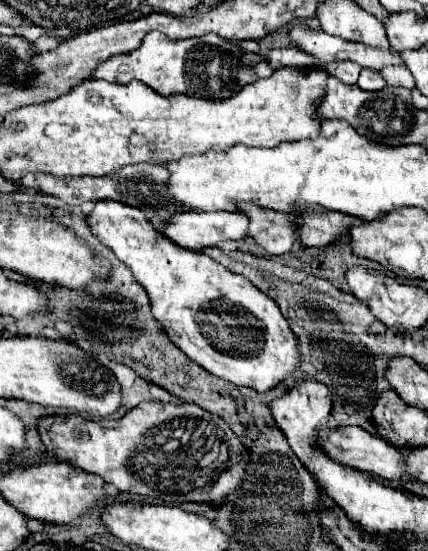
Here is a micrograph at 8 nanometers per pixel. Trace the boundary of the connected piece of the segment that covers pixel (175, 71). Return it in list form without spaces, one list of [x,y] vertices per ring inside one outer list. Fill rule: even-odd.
[[[152,31],[144,37],[136,51],[124,53],[122,57],[110,57],[110,61],[98,65],[92,79],[106,79],[112,83],[130,83],[132,79],[138,79],[162,97],[182,93],[190,97],[224,101],[256,81],[254,65],[242,65],[242,55],[244,51],[236,41],[226,41],[216,33],[172,41],[164,33]]]

